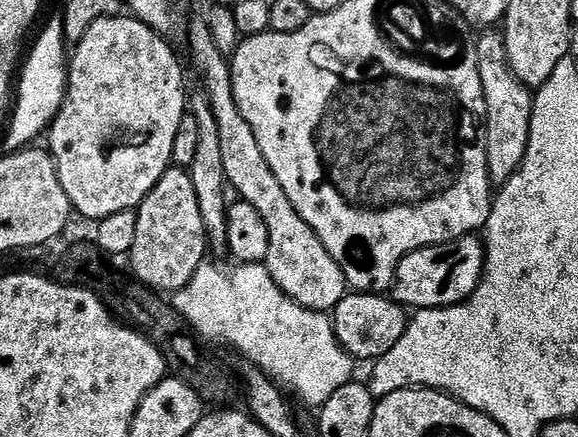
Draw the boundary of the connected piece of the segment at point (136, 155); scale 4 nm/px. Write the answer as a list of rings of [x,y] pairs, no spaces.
[[[120,16],[97,20],[97,24],[93,24],[93,28],[89,28],[89,32],[85,32],[85,36],[81,39],[79,45],[74,47],[67,66],[66,94],[56,118],[51,122],[45,134],[45,141],[48,142],[46,145],[49,147],[51,159],[55,162],[56,174],[61,182],[61,188],[64,189],[65,196],[71,201],[72,211],[76,215],[84,214],[85,217],[91,218],[90,220],[98,220],[105,216],[113,216],[113,212],[135,210],[143,203],[148,192],[157,184],[157,180],[161,180],[163,173],[172,165],[173,140],[177,138],[177,128],[188,109],[189,94],[188,91],[183,91],[183,70],[179,67],[179,60],[171,51],[171,46],[167,42],[170,41],[164,35],[158,34],[156,30],[149,29],[138,18]]]

